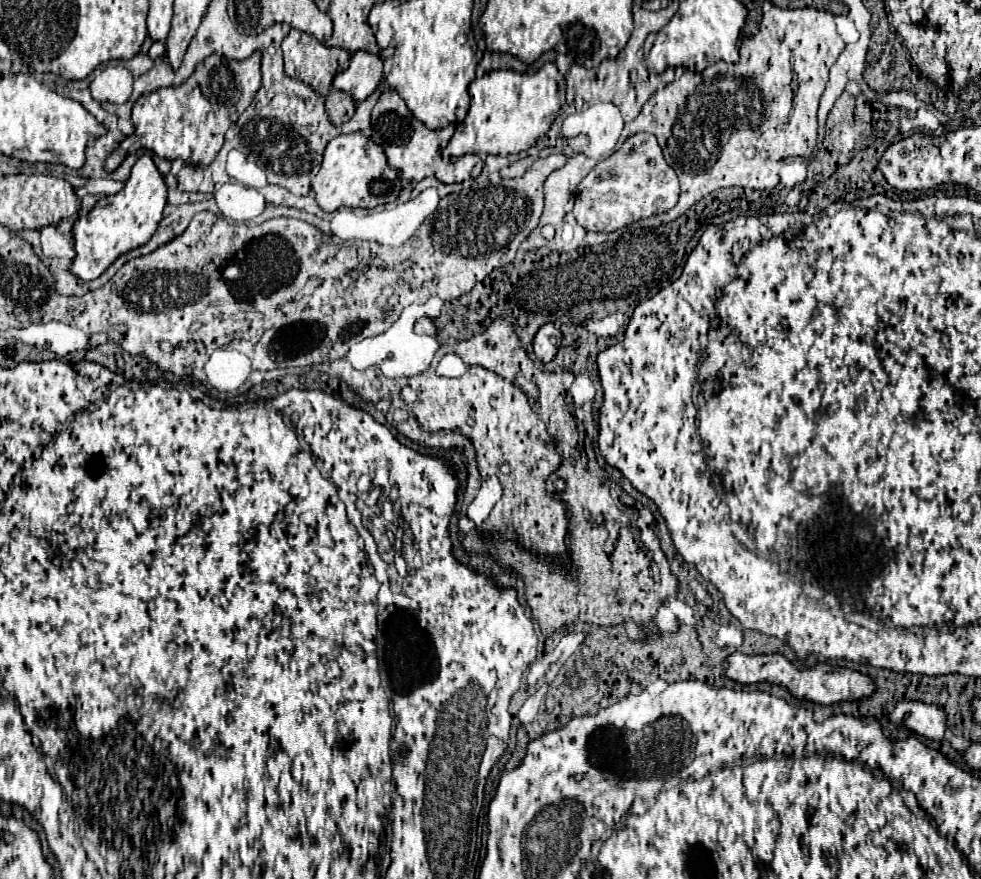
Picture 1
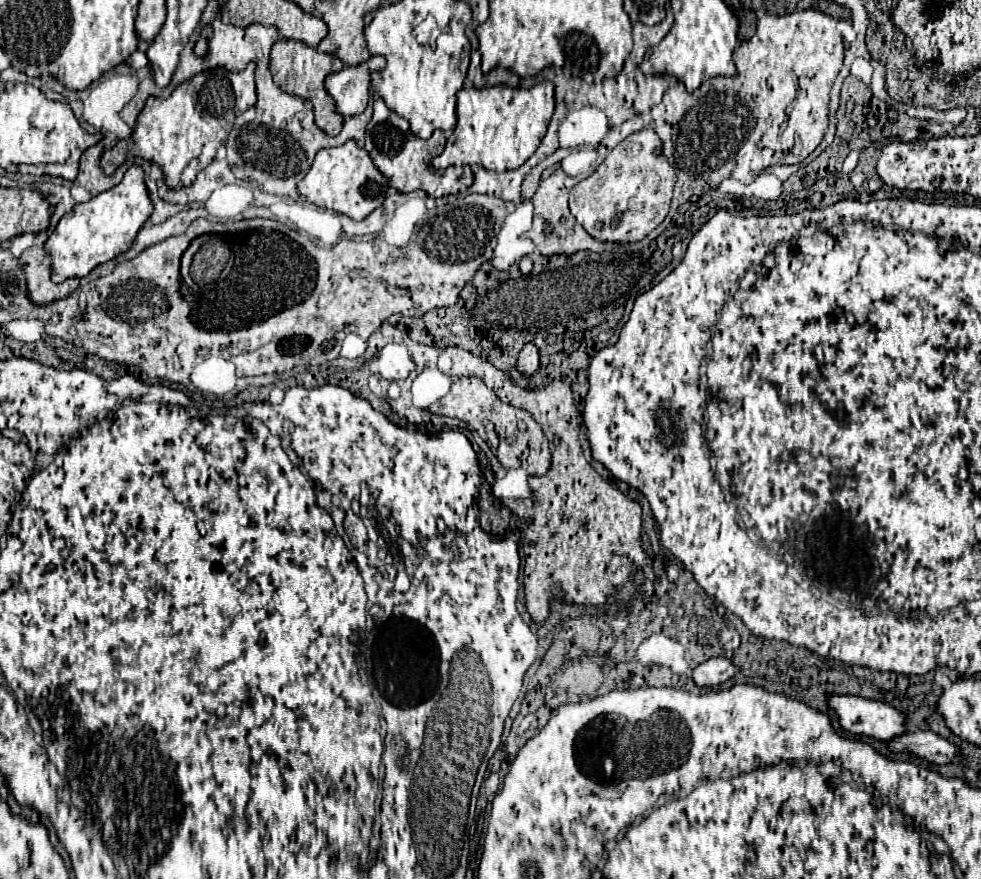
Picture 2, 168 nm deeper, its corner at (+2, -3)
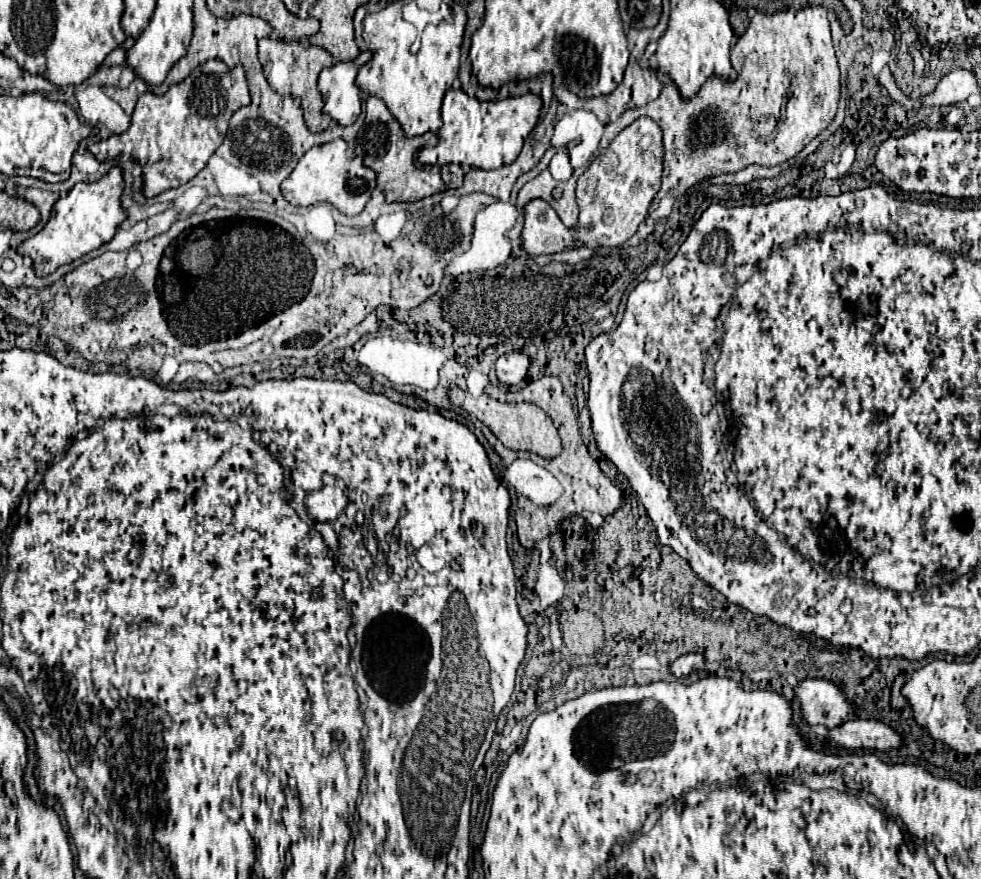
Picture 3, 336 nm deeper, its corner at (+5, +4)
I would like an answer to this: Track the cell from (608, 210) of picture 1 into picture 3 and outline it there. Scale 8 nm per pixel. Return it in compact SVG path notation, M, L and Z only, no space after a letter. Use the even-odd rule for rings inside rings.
M637 118L599 154L589 170L577 180L579 220L573 228L563 228L559 216L545 200L531 200L523 208L525 222L521 230L521 248L531 256L555 254L579 246L613 248L631 238L643 222L651 200L659 192L663 174L661 130L651 118Z

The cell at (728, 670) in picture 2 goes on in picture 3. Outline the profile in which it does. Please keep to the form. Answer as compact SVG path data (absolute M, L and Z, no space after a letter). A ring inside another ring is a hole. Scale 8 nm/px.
M685 654L685 656L679 656L675 662L671 662L669 670L673 676L681 678L681 676L687 676L691 672L703 670L703 664L705 664L705 658L701 654Z

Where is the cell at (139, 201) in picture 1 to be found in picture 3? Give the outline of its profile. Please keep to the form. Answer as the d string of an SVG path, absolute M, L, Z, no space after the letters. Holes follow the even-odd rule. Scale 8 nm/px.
M119 166L111 168L109 174L105 174L101 180L93 184L89 182L75 184L67 192L67 196L55 202L51 218L43 226L43 230L39 230L35 236L19 244L17 254L31 258L35 274L47 276L55 272L59 266L85 256L87 252L99 248L101 244L107 244L115 236L117 226L127 218L121 208L121 192L123 192L123 176Z

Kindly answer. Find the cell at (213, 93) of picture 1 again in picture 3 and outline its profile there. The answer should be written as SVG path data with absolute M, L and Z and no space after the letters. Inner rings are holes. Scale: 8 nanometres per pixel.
M217 60L197 66L183 82L171 86L163 96L145 92L133 110L127 138L133 144L133 158L143 168L143 194L153 198L169 188L187 184L211 154L221 146L231 116L251 102L243 66L227 68Z

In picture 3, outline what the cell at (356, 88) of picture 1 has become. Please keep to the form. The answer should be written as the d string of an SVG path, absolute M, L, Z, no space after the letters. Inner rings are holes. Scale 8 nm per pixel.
M361 52L351 62L335 62L323 68L317 88L323 96L323 112L331 116L339 126L351 126L361 114L359 88L355 86L357 70L371 58L371 52Z

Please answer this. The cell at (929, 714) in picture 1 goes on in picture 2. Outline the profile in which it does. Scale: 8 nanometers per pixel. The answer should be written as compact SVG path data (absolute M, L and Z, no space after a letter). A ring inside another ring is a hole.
M834 695L828 699L838 713L842 729L854 735L870 735L880 741L890 741L908 731L906 713L882 701L870 701L854 695Z

